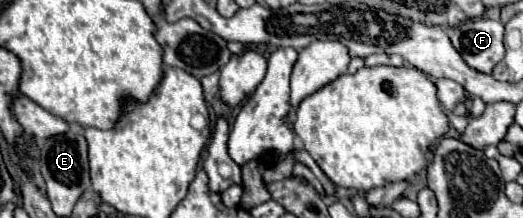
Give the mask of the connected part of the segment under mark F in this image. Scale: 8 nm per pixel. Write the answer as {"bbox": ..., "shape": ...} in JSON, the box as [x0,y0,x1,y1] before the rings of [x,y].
{"bbox":[451,20,505,74],"shape":[[[467,20],[451,30],[451,44],[477,72],[491,74],[505,56],[503,24],[499,20]]]}

